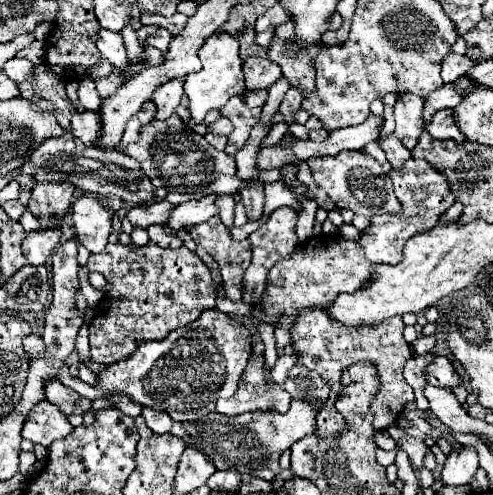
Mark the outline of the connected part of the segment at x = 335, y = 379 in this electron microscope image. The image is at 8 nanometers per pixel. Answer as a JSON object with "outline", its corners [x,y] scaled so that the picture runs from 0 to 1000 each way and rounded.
{"outline":[[[621,628],[621,636],[604,636],[600,657],[588,665],[592,673],[592,697],[604,709],[604,733],[621,733],[621,741],[641,745],[665,774],[669,774],[669,796],[657,826],[645,834],[645,871],[649,879],[682,879],[686,871],[702,871],[698,846],[686,838],[680,826],[680,810],[686,790],[694,786],[690,754],[706,745],[710,737],[722,737],[730,729],[751,729],[767,754],[771,754],[771,790],[751,814],[751,830],[759,838],[759,867],[775,871],[787,859],[799,859],[807,842],[815,838],[819,814],[840,806],[836,782],[815,762],[815,741],[832,725],[836,705],[815,681],[815,640],[799,636],[791,644],[779,644],[779,653],[767,657],[726,657],[706,661],[677,640],[669,640],[661,628]]]}

